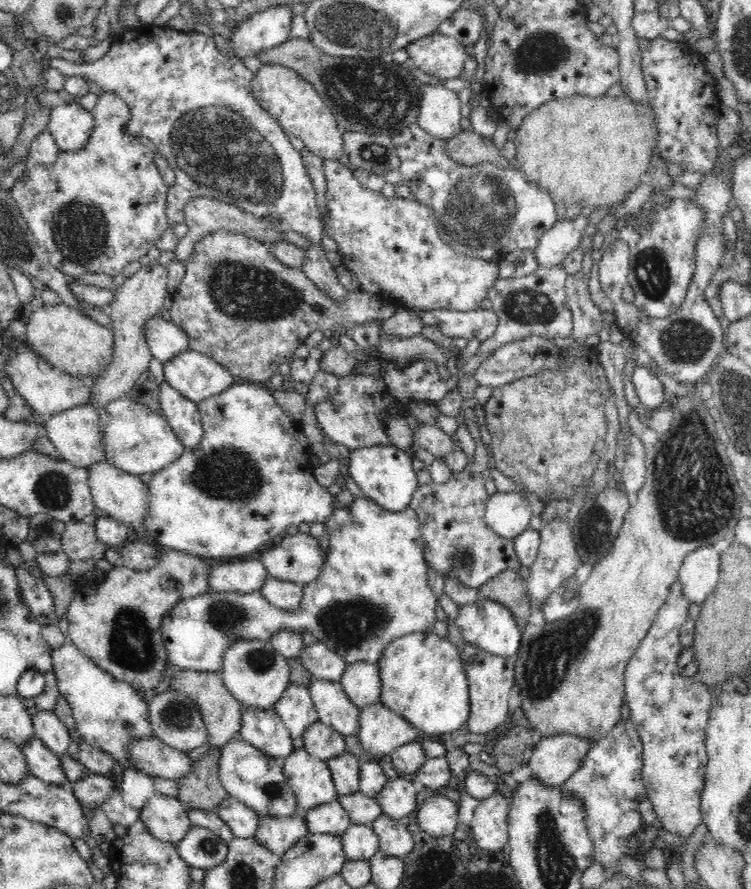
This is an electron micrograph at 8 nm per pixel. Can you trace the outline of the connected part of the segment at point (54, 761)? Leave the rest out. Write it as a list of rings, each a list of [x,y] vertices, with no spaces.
[[[30,737],[20,747],[30,774],[45,783],[54,783],[61,787],[72,784],[66,779],[57,754],[54,754],[38,737]]]

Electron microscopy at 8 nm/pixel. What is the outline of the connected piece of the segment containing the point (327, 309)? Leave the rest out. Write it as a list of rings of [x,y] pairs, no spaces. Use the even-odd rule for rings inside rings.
[[[219,230],[208,234],[195,245],[185,265],[185,276],[170,296],[170,320],[185,330],[190,349],[220,363],[241,382],[262,384],[268,381],[279,372],[278,368],[282,364],[293,361],[296,348],[302,346],[314,330],[340,330],[340,334],[351,334],[354,325],[372,320],[388,320],[400,309],[362,290],[347,291],[338,302],[318,288],[301,268],[286,266],[270,253],[265,244],[247,238],[244,233]]]

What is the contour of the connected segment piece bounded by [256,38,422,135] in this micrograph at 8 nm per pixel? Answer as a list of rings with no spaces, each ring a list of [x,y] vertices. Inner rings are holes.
[[[289,38],[286,42],[258,52],[256,58],[264,64],[281,64],[295,70],[306,82],[316,89],[326,107],[335,115],[341,132],[362,132],[372,135],[391,135],[402,131],[408,124],[416,124],[420,116],[420,89],[422,84],[410,78],[410,72],[394,61],[386,63],[382,59],[365,59],[352,57],[332,57],[324,54],[310,38]]]

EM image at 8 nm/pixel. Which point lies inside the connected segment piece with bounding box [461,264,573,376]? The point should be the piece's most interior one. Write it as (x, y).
(536, 304)

